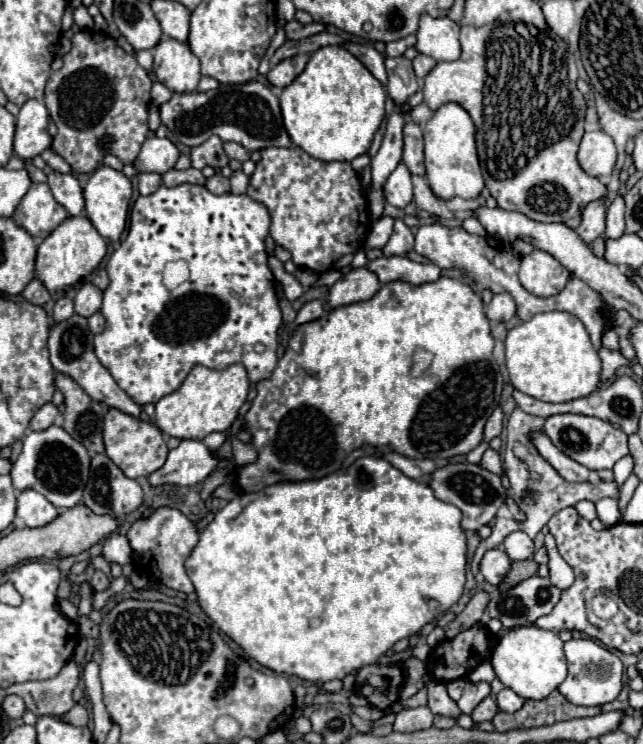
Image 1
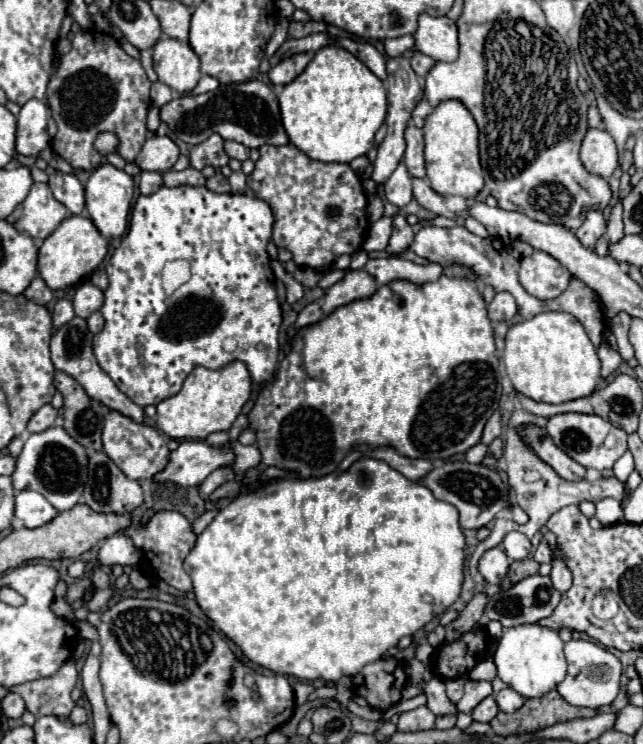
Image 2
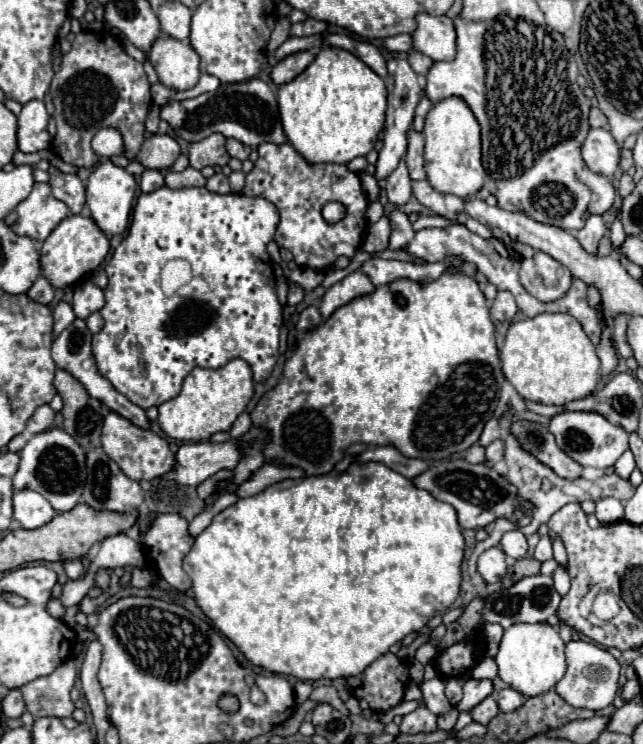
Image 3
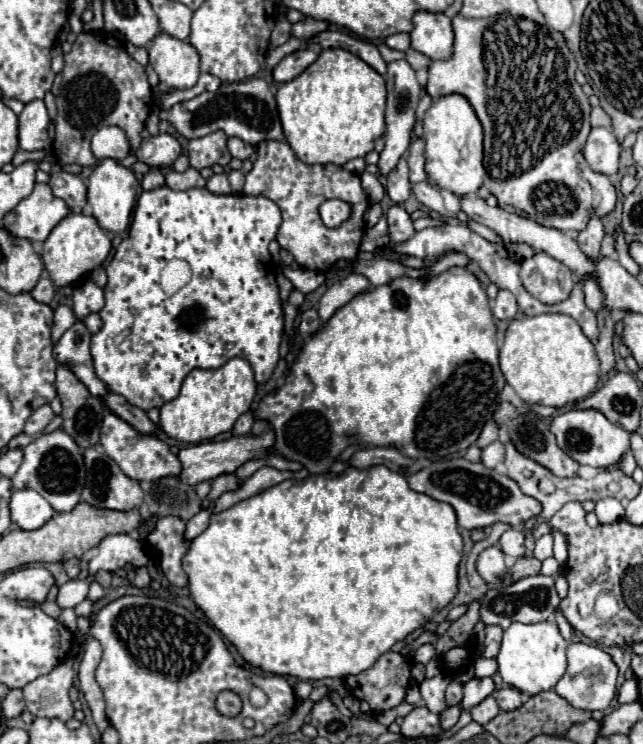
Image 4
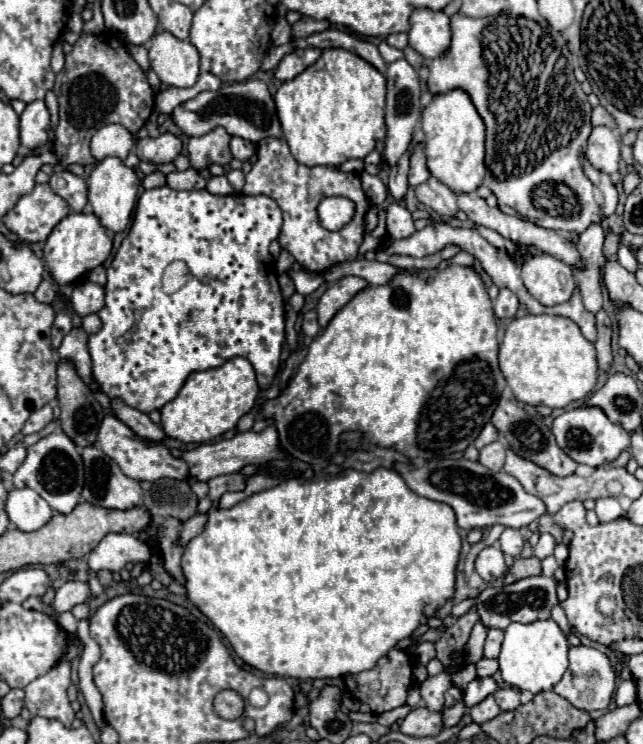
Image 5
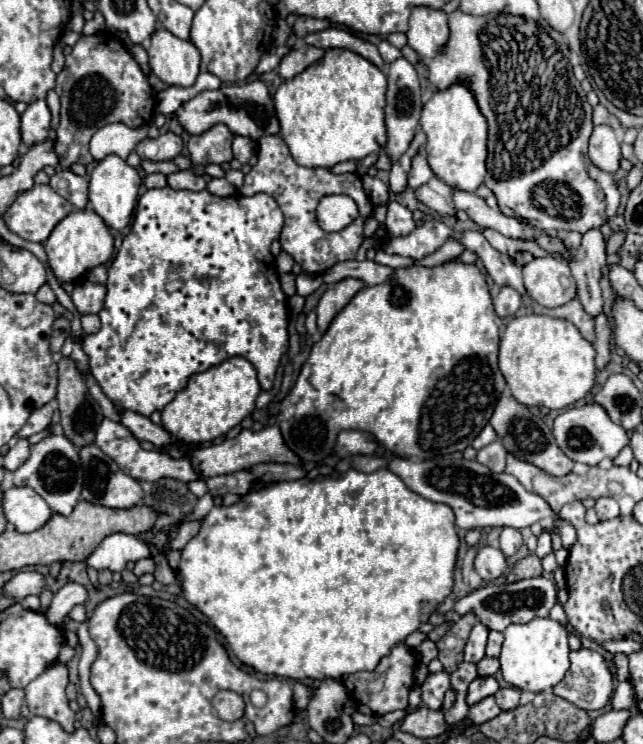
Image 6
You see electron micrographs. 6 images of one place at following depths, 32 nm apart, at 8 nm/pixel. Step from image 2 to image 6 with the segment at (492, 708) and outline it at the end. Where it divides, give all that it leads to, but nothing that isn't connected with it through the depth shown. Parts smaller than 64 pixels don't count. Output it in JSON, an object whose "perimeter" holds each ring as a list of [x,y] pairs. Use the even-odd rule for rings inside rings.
{"perimeter":[[[488,696],[488,698],[484,698],[482,702],[470,706],[468,718],[470,718],[476,726],[480,726],[480,724],[484,724],[484,722],[496,718],[500,712],[502,712],[502,710],[500,710],[498,704],[494,702],[494,696]]]}

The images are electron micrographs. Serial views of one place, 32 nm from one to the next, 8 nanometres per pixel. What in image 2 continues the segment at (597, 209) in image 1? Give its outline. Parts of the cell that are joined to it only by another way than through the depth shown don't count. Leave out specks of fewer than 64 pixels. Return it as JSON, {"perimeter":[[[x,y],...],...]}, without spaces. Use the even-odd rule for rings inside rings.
{"perimeter":[[[592,208],[586,212],[586,218],[584,218],[584,224],[576,230],[576,236],[580,238],[580,242],[594,250],[594,244],[596,240],[606,232],[606,220],[604,220],[604,212],[598,210],[598,208]]]}

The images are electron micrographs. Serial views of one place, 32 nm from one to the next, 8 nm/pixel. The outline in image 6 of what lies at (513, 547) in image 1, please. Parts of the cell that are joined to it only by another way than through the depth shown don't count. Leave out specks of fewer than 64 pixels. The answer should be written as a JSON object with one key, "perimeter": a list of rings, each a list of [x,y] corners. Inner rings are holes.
{"perimeter":[[[504,528],[502,534],[500,534],[500,550],[506,554],[506,556],[512,556],[520,550],[522,546],[522,534],[516,530],[516,528]]]}

